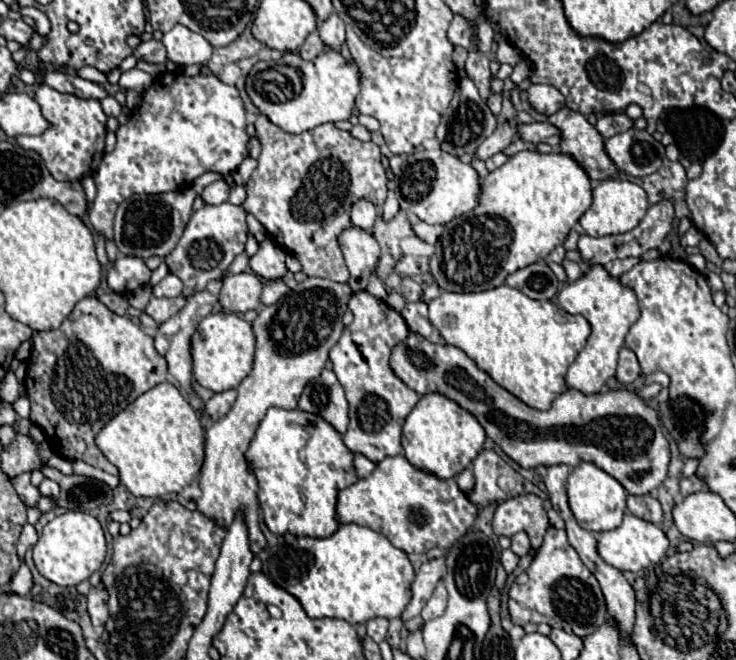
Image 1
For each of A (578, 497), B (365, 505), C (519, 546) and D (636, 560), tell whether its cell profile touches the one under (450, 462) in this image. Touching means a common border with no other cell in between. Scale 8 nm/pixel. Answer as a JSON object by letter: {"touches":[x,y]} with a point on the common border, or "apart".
{"A":"apart","B":{"touches":[426,469]},"C":"apart","D":"apart"}

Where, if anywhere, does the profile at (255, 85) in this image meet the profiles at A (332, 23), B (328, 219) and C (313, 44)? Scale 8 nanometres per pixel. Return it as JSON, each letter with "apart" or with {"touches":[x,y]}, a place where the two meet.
{"A":{"touches":[333,49]},"B":{"touches":[289,131]},"C":{"touches":[309,59]}}

